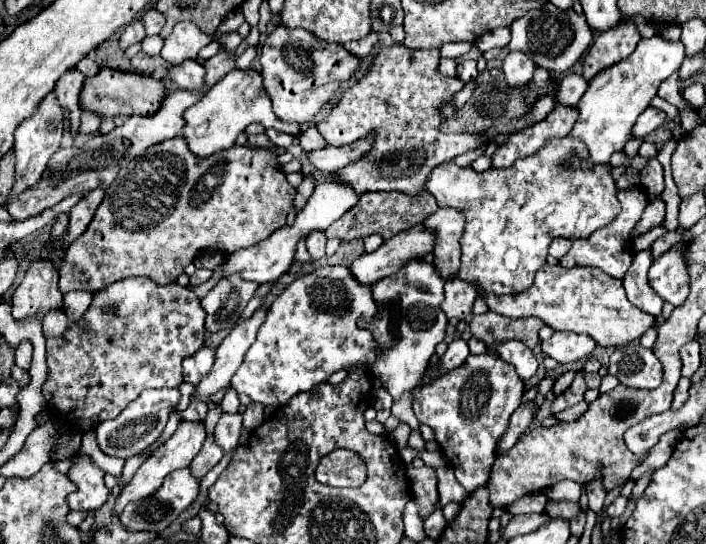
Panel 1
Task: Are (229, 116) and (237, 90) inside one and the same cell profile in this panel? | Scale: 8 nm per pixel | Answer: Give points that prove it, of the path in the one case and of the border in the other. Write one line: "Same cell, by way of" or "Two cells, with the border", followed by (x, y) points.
Same cell, by way of (229, 102)

